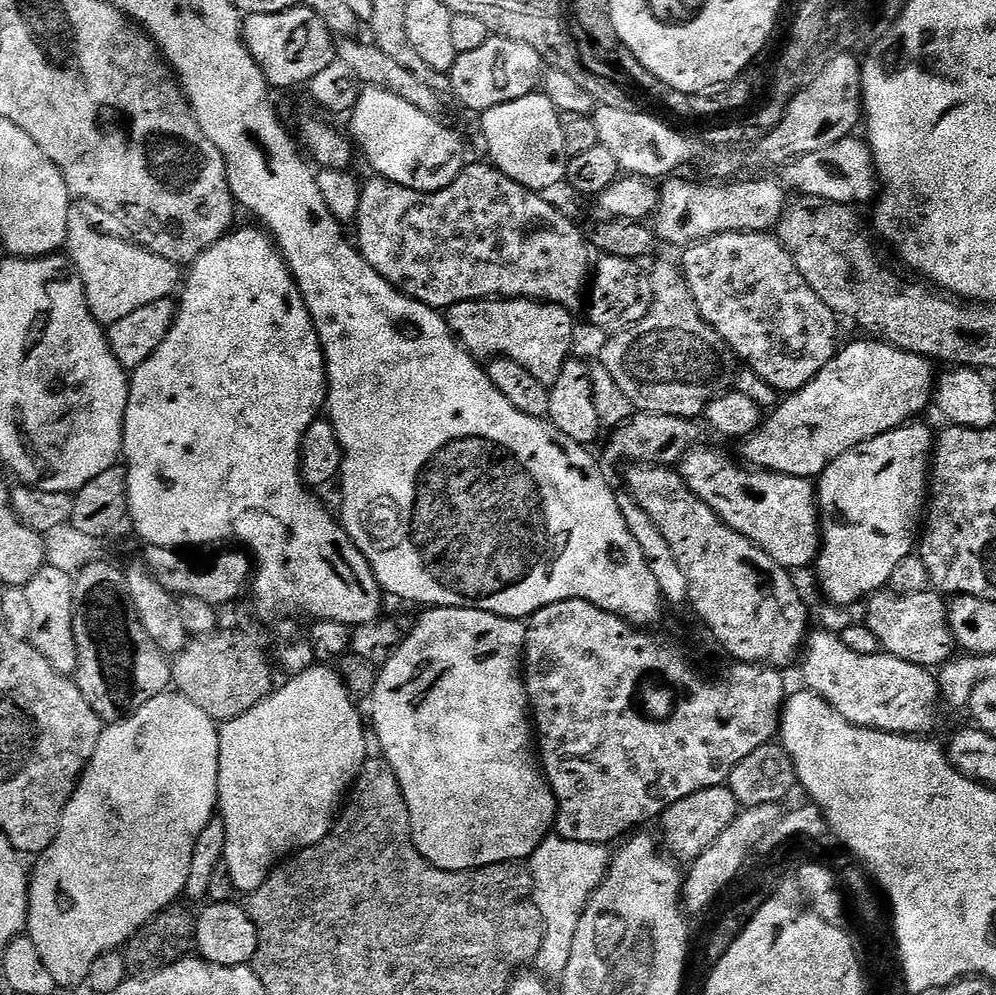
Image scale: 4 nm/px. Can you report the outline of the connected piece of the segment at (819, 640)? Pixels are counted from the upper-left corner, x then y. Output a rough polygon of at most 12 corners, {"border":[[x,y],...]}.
{"border":[[813,631],[803,687],[879,732],[928,734],[937,677]]}

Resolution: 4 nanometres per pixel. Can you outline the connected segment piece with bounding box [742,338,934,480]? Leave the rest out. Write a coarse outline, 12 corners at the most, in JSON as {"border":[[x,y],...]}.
{"border":[[860,338],[743,441],[819,478],[927,413],[933,361]]}

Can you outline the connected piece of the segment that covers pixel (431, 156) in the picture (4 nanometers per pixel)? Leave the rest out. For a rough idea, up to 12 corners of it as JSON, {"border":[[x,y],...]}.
{"border":[[365,87],[350,136],[373,173],[450,186],[463,142],[398,94]]}

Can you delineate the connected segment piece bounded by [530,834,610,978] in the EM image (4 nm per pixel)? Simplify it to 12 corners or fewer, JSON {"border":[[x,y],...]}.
{"border":[[552,834],[530,858],[541,977],[563,977],[608,851]]}

